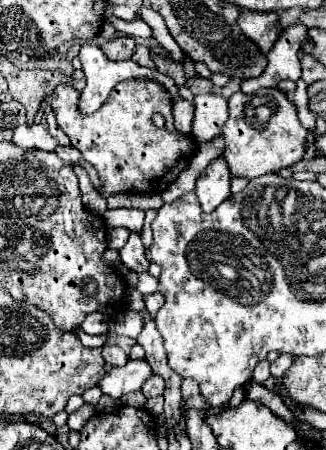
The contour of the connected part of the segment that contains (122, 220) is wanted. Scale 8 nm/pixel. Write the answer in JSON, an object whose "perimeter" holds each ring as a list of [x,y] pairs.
{"perimeter":[[[107,208],[103,214],[107,228],[115,228],[115,226],[125,226],[131,228],[133,232],[141,232],[143,228],[143,220],[145,220],[145,212],[139,208]]]}

